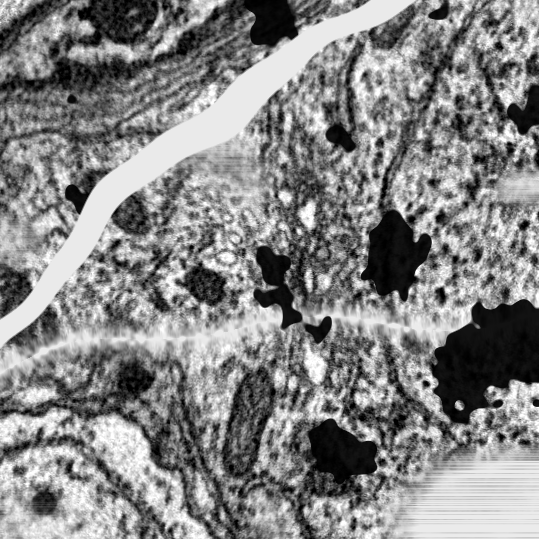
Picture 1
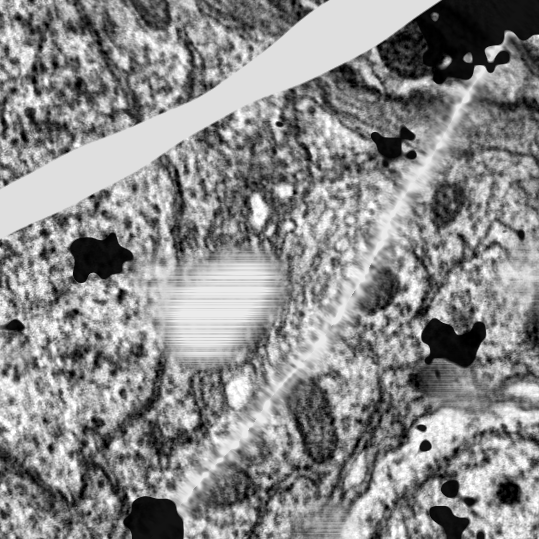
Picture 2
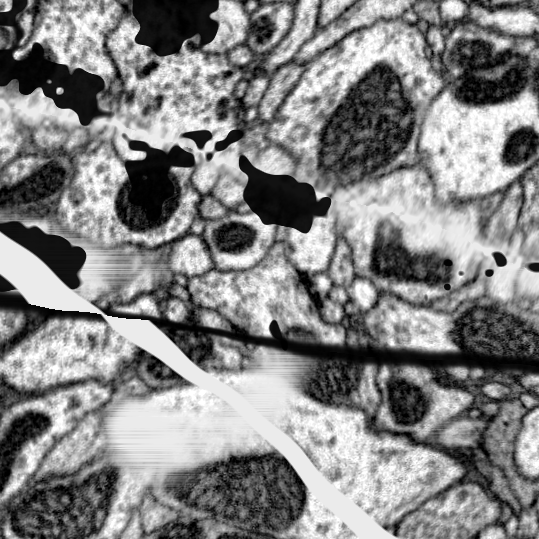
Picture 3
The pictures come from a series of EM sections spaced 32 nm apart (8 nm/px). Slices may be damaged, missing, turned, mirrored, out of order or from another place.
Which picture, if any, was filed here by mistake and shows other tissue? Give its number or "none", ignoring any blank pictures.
3

